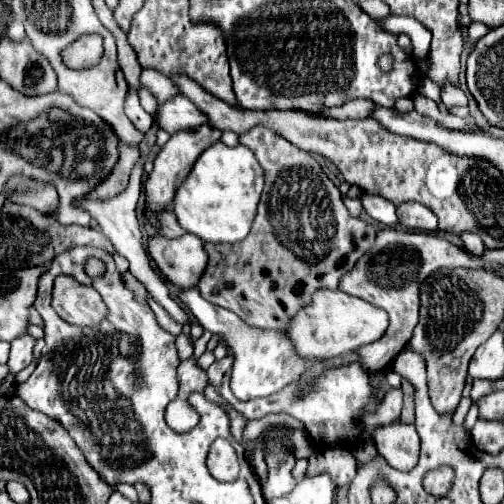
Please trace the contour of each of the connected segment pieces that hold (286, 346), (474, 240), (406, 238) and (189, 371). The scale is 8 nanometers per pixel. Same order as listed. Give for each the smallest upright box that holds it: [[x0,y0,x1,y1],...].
[[179,286,305,400],[459,232,485,254],[339,230,481,372],[177,356,207,398]]

